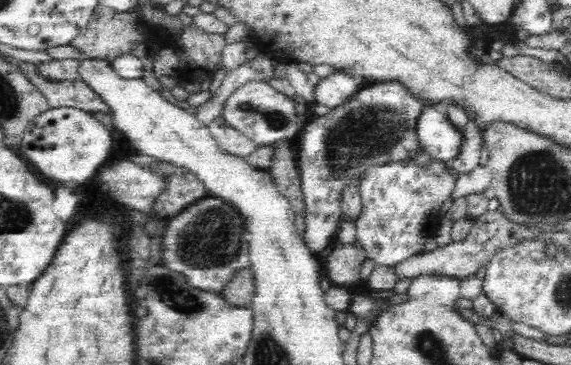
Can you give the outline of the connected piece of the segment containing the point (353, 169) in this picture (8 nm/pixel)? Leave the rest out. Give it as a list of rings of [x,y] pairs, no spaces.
[[[399,82],[362,85],[352,98],[340,106],[330,109],[323,116],[314,116],[308,120],[302,132],[292,140],[291,146],[294,156],[297,157],[297,169],[305,204],[303,241],[312,254],[319,256],[330,244],[330,238],[337,235],[344,216],[341,211],[342,192],[348,184],[357,184],[360,173],[370,166],[382,166],[390,160],[393,162],[408,160],[408,158],[412,160],[419,151],[422,151],[419,142],[415,140],[414,127],[423,108],[423,102],[410,96]]]

